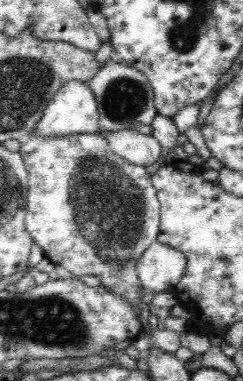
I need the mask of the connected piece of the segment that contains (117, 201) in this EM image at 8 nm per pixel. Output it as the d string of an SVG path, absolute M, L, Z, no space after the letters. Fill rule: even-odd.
M31 135L21 141L19 153L23 157L29 182L26 198L27 212L24 221L26 231L28 231L28 234L31 236L33 243L42 249L44 257L54 263L54 265L64 267L64 269L73 273L76 278L79 278L81 275L94 275L94 277L98 277L100 280L100 286L112 292L114 296L124 298L134 310L138 310L140 333L146 334L149 338L156 331L156 328L152 329L148 323L148 317L150 317L151 311L149 310L149 304L141 300L141 295L146 291L143 289L138 274L136 273L136 264L140 256L144 254L144 251L146 251L152 243L157 241L160 225L160 202L157 198L157 191L151 183L151 176L146 173L146 167L127 163L125 159L114 154L108 141L105 139L105 135L68 135L68 137L58 137L56 139L45 139L45 137L35 137L35 135Z

